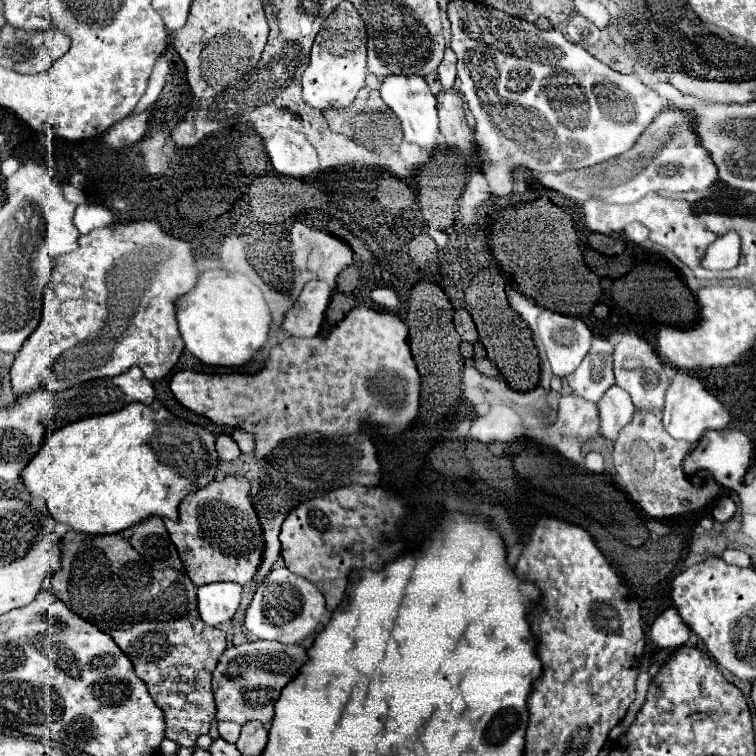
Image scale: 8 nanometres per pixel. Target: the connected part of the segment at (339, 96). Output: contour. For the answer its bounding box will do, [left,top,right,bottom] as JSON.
[302,1,368,111]

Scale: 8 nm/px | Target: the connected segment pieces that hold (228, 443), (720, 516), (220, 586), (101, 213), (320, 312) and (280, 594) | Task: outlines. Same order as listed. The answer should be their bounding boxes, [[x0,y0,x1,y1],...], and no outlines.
[[216,435,240,461],[712,495,736,523],[198,583,242,625],[74,203,114,235],[282,281,332,337],[244,567,324,643]]

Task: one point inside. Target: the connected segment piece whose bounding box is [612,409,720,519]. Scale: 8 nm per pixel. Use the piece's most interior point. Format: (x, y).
(649, 462)

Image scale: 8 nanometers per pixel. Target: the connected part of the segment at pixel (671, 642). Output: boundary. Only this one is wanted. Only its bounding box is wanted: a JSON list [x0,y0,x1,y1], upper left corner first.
[646,607,690,647]

